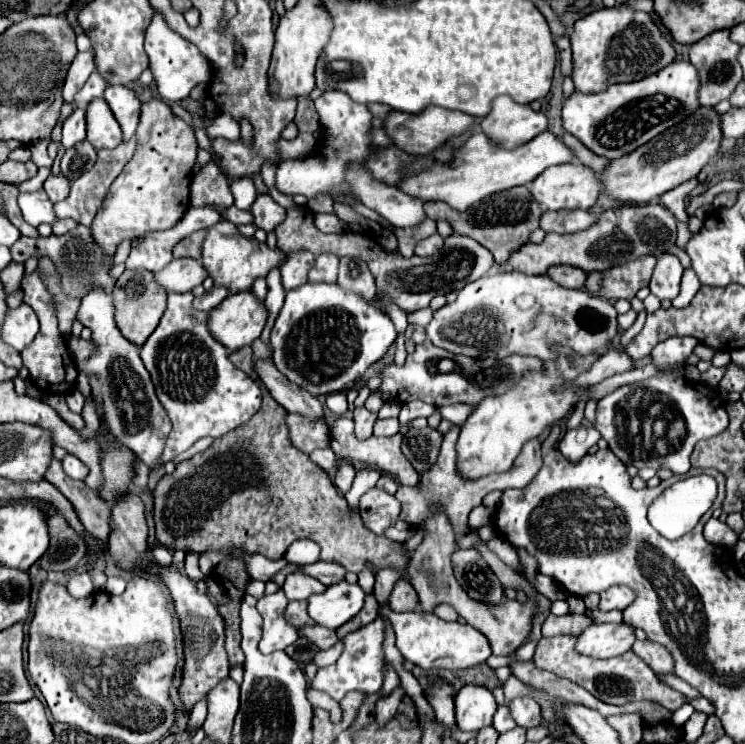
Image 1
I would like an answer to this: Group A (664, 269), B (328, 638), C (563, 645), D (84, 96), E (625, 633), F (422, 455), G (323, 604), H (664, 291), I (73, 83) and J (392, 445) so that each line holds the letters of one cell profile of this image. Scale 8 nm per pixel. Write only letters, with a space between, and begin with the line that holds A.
A H
B
C
D
E
F
G
I
J

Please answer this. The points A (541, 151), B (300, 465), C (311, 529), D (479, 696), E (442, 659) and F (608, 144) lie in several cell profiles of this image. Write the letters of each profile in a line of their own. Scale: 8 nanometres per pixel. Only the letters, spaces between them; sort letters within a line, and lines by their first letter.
A
B C
D
E
F

